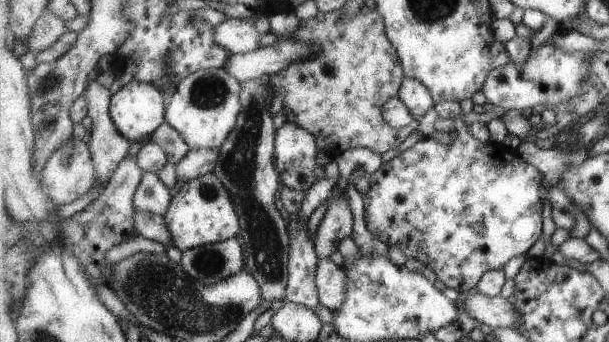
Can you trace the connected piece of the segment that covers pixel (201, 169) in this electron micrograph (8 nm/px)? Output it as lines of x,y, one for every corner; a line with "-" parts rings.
208,148
190,149
183,161
176,165
176,182
182,181
184,185
184,183
197,177
214,172
218,158
219,150

